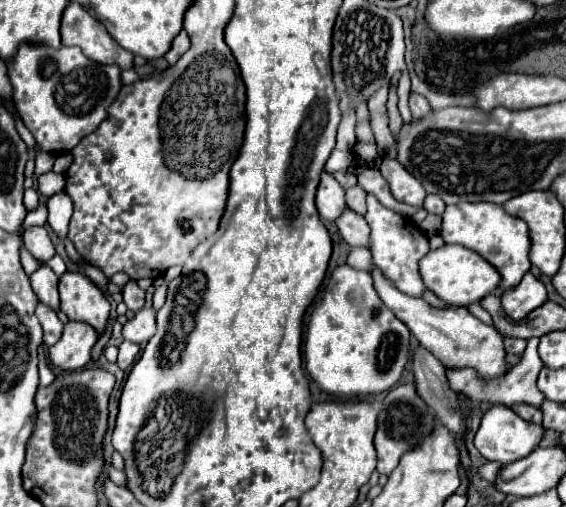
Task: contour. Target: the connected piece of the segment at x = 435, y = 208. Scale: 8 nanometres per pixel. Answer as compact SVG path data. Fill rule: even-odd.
M427 195L423 207L433 215L443 215L443 211L445 211L445 203L441 201L441 197L435 197L435 195Z

